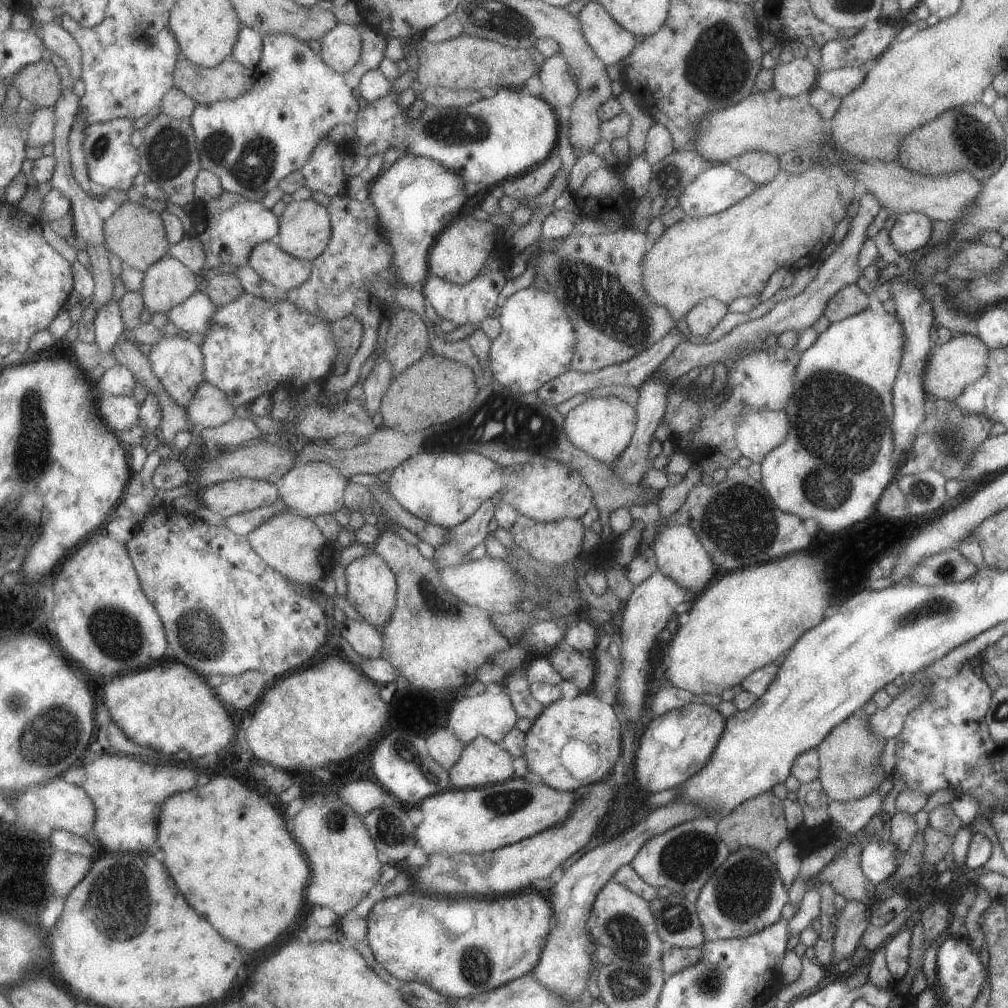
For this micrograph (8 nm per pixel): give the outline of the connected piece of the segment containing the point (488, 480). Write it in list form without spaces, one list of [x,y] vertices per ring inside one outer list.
[[[419,453],[394,468],[391,482],[387,484],[387,487],[409,512],[425,519],[432,525],[452,529],[454,526],[460,525],[468,518],[471,518],[485,501],[497,498],[498,494],[504,491],[503,478],[505,476],[503,476],[503,467],[501,463],[481,453]]]

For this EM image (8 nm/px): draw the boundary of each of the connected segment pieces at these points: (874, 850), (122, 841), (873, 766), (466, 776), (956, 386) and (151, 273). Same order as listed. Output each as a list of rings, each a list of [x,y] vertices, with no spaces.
[[[875,841],[864,844],[860,852],[860,867],[865,878],[880,883],[890,877],[897,867],[898,850],[891,841]]]
[[[111,753],[96,758],[95,762],[87,763],[87,780],[81,786],[93,799],[97,807],[97,820],[94,826],[94,836],[99,840],[101,849],[111,853],[147,853],[149,848],[158,840],[161,806],[167,798],[171,798],[177,792],[185,792],[197,786],[199,774],[188,768],[184,761],[177,763],[151,762],[145,758],[135,756],[111,756]]]
[[[861,710],[836,724],[816,746],[818,752],[818,779],[832,801],[854,801],[877,789],[886,777],[881,766],[881,751],[886,741],[872,733],[868,716]]]
[[[477,737],[466,745],[461,758],[449,769],[456,789],[472,789],[504,783],[515,776],[515,757],[501,744],[487,737]]]
[[[957,334],[956,337],[951,337],[948,342],[939,343],[931,351],[926,362],[922,380],[924,391],[927,395],[931,394],[936,398],[953,401],[968,384],[975,382],[985,374],[988,354],[988,346],[975,335]]]
[[[163,257],[146,270],[144,301],[151,315],[168,314],[173,307],[188,301],[198,290],[196,274],[181,260]]]

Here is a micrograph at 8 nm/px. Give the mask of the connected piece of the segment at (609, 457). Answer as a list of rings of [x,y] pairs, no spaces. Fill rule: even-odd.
[[[612,394],[589,398],[566,415],[566,429],[570,439],[590,457],[610,465],[630,444],[635,426],[635,409]]]

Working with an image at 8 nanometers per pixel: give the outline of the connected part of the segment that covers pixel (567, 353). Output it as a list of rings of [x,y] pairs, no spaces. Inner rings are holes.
[[[529,286],[513,293],[501,309],[501,334],[489,351],[492,378],[513,392],[527,394],[572,369],[577,333],[559,295]]]

